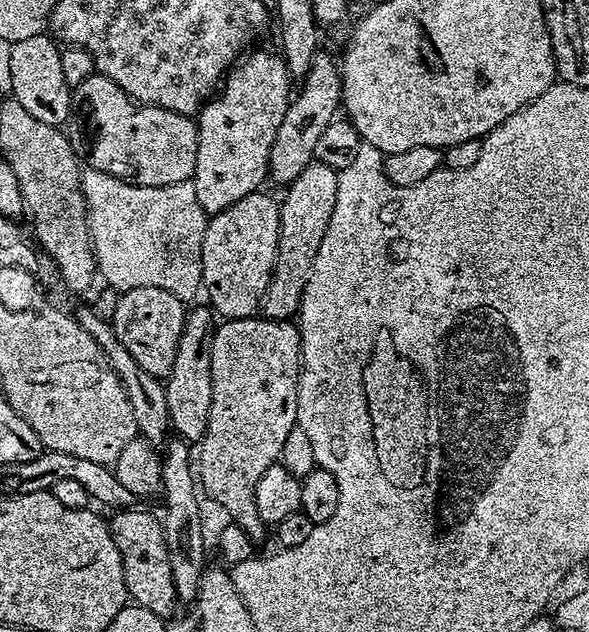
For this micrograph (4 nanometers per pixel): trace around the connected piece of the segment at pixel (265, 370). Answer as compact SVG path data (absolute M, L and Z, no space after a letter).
M247 316L245 320L224 320L217 323L212 333L212 349L210 350L210 374L212 375L212 405L210 406L210 422L203 440L198 444L198 480L208 491L208 496L216 504L221 504L229 512L231 523L242 526L246 534L250 534L253 542L260 542L266 532L266 525L260 521L258 506L254 502L254 490L258 478L266 474L270 466L274 466L280 459L282 442L290 435L290 430L297 427L296 415L298 414L298 382L300 381L300 330L292 320L269 320L267 318L257 318Z

